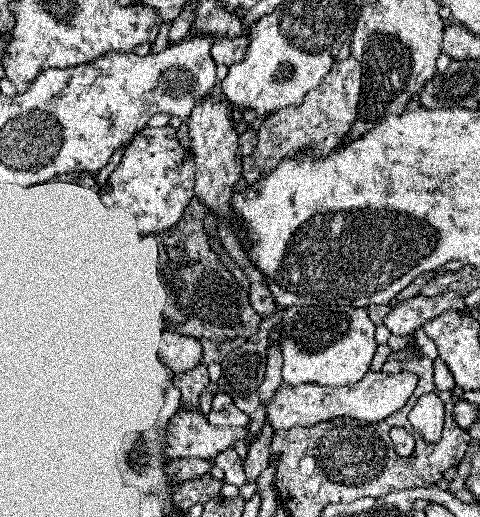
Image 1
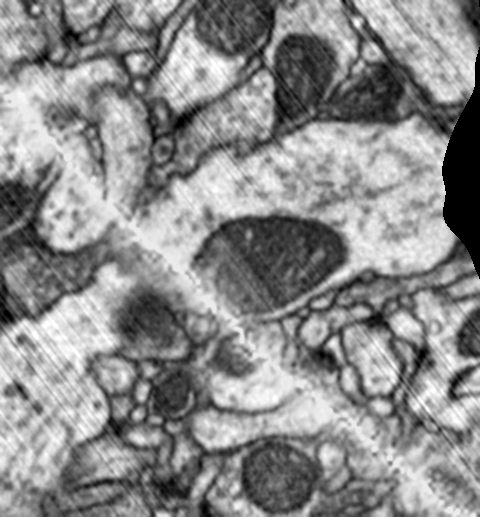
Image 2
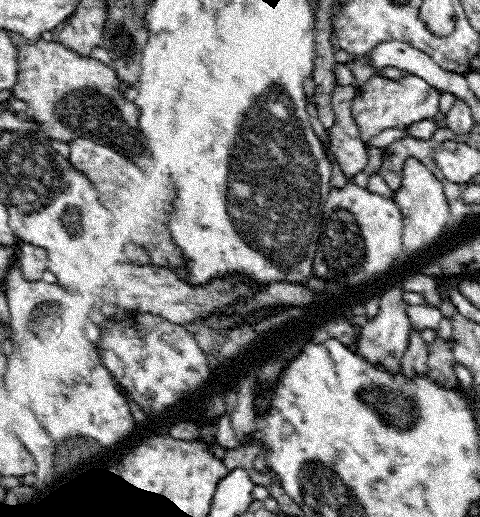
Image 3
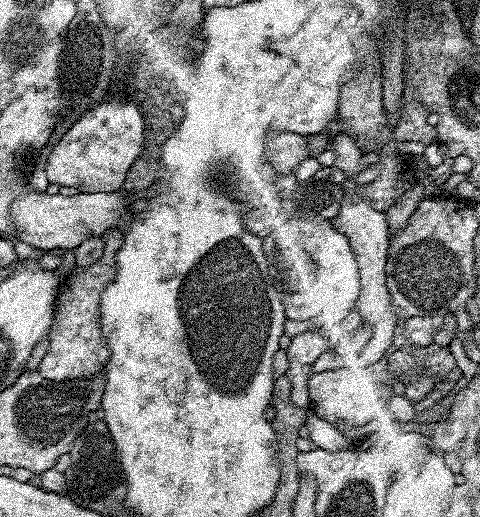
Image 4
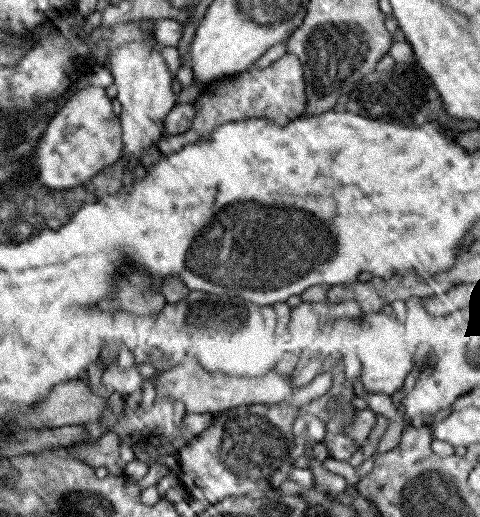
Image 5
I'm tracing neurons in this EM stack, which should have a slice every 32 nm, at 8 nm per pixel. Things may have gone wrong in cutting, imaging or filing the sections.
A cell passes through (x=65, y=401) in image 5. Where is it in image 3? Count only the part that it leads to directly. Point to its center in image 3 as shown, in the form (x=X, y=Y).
(x=382, y=344)

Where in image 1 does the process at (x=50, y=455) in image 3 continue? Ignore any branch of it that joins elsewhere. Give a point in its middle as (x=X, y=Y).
(x=73, y=119)

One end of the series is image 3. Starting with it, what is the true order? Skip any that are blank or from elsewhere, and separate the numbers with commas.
3, 1, 2, 4, 5

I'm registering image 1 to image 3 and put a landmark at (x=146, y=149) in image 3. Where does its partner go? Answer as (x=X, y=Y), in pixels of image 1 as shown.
(x=368, y=129)

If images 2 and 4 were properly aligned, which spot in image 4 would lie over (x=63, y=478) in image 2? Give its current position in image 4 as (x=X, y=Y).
(x=368, y=69)

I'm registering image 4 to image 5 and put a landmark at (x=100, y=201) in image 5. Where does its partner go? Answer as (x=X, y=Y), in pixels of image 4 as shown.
(x=160, y=162)

